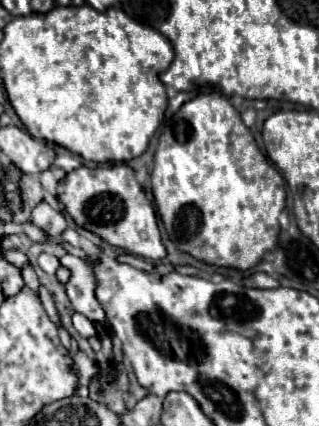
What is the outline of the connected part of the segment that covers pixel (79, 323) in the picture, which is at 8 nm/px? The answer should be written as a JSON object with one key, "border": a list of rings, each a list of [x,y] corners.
{"border":[[[75,312],[72,316],[72,324],[77,332],[84,336],[84,338],[90,338],[90,336],[98,336],[96,332],[96,326],[88,320],[84,315]]]}

